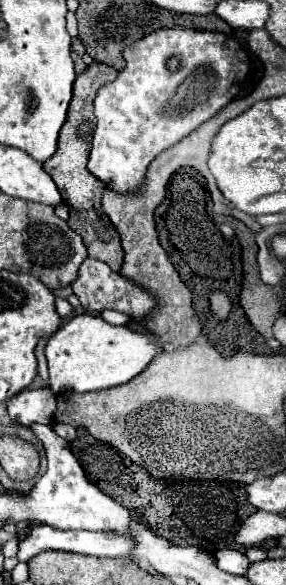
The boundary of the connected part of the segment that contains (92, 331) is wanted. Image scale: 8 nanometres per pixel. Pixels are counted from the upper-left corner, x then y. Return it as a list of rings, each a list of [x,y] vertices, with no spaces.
[[[77,314],[69,318],[45,346],[49,362],[49,388],[59,392],[93,392],[129,382],[141,374],[153,356],[165,350],[155,332],[137,332],[129,326],[113,326],[97,314]]]

